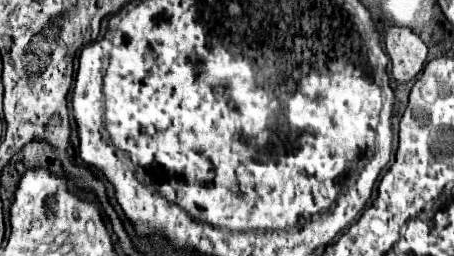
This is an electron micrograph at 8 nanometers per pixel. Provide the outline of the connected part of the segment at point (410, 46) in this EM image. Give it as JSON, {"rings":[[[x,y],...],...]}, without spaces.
{"rings":[[[386,28],[386,52],[392,60],[392,76],[396,82],[412,80],[426,62],[428,48],[410,28]]]}

